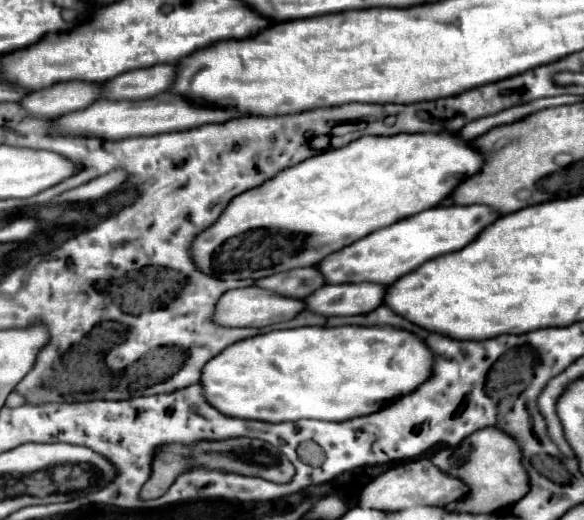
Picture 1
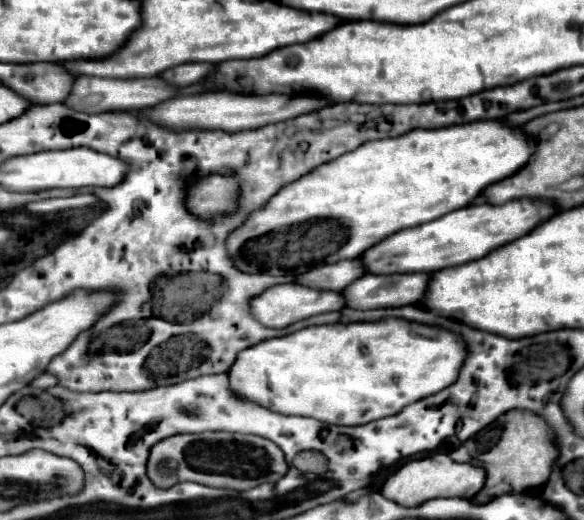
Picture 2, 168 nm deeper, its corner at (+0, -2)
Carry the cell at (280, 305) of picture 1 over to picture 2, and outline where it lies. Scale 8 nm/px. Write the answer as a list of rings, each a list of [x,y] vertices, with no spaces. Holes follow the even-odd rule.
[[[297,282],[291,284],[279,284],[279,286],[271,286],[269,290],[265,290],[263,294],[259,294],[253,302],[251,302],[251,310],[253,316],[269,328],[285,328],[293,322],[305,320],[309,316],[317,316],[317,314],[325,314],[325,312],[333,312],[333,310],[343,310],[345,308],[345,298],[341,292],[333,292],[333,290],[315,290]]]

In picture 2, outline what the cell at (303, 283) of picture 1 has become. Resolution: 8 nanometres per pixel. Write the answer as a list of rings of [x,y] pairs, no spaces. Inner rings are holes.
[[[355,258],[355,260],[343,260],[343,262],[311,268],[309,272],[297,276],[297,282],[309,288],[317,288],[317,290],[339,290],[341,292],[343,288],[347,288],[351,282],[355,282],[357,278],[365,274],[367,270],[363,262]]]

